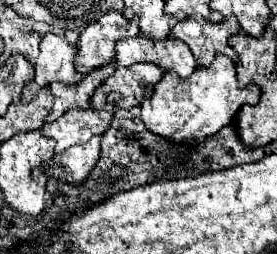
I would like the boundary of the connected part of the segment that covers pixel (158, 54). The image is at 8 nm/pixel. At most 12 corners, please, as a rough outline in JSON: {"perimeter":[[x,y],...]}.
{"perimeter":[[140,34],[116,44],[116,64],[148,62],[188,78],[196,60],[186,44],[154,44]]}

